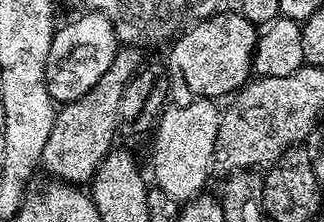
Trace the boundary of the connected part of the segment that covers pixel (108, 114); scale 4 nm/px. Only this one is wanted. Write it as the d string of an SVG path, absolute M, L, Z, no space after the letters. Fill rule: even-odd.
M137 47L118 48L115 59L111 59L111 63L105 66L103 79L99 79L99 83L95 83L87 95L64 102L58 108L51 135L47 135L47 147L43 147L40 160L50 178L78 187L92 181L101 161L114 148L113 136L119 130L119 99L123 99L127 83L143 67L141 53L142 50Z

